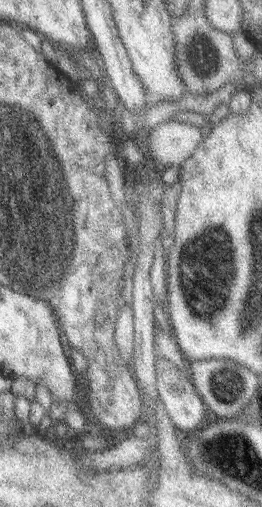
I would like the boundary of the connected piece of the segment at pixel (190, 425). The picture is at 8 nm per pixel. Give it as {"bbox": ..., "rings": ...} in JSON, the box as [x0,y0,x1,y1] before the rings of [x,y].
{"bbox":[155,355,206,431],"rings":[[[159,355],[155,358],[156,392],[174,429],[189,431],[204,421],[206,406],[189,380],[186,370],[177,369]]]}

